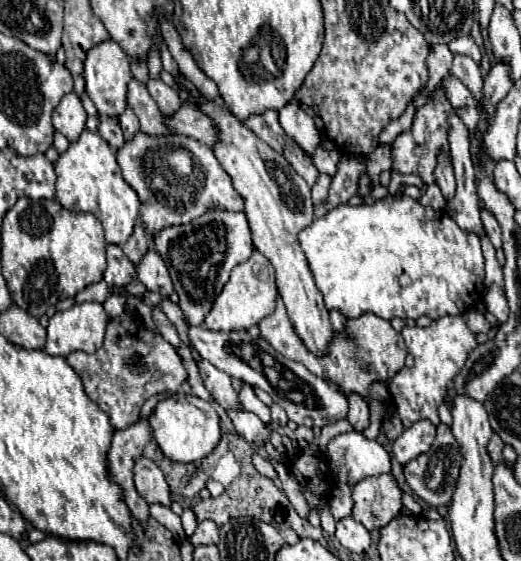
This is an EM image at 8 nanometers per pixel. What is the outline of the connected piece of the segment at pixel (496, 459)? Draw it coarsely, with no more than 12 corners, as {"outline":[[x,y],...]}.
{"outline":[[493,433],[487,453],[493,465],[505,463],[503,447],[497,433]]}

